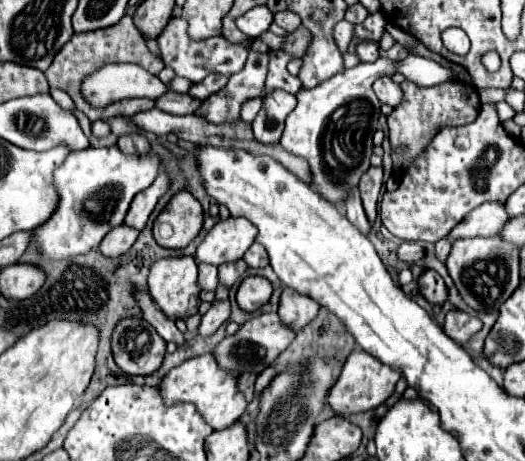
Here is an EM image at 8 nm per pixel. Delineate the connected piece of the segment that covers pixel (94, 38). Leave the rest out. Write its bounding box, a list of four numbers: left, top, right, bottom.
[45,16,163,122]

